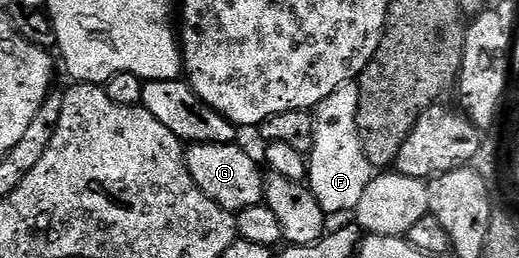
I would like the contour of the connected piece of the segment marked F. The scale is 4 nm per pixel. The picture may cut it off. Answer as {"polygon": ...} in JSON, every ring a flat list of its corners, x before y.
{"polygon":[[346,82,313,111,315,145,309,151,309,185,328,216,354,211,373,177,373,167,359,135,358,108,359,87,355,82]]}

